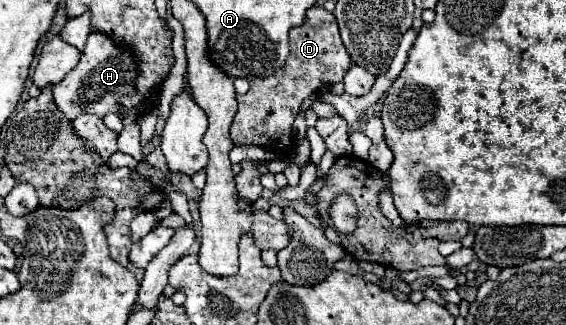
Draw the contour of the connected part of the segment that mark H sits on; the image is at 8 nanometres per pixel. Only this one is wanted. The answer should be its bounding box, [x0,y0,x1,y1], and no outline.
[53,33,139,121]

